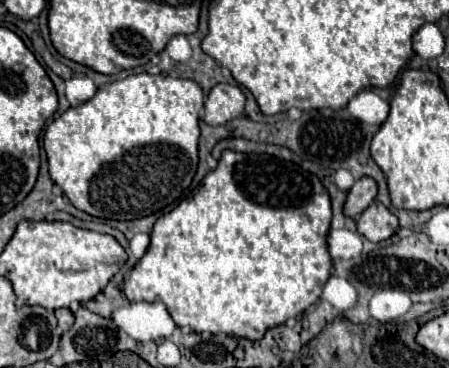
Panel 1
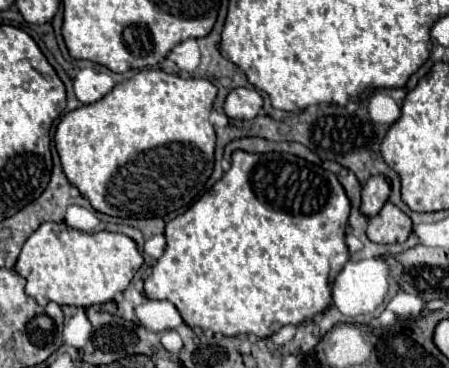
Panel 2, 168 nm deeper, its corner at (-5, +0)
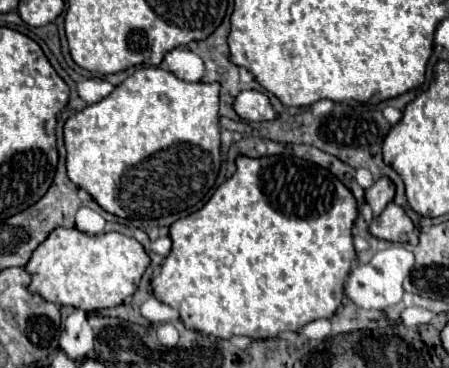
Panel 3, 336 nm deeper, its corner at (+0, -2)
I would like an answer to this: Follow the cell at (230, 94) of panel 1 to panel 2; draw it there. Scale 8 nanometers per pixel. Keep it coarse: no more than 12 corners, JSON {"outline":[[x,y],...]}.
{"outline":[[237,87],[223,109],[231,119],[253,119],[263,99],[255,89]]}

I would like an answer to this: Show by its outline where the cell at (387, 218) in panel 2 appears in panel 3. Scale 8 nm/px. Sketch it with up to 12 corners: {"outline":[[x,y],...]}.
{"outline":[[390,203],[372,219],[378,239],[418,245],[418,229]]}

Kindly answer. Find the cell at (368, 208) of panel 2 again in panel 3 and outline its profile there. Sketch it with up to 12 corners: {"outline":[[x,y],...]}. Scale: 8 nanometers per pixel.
{"outline":[[382,177],[366,189],[366,203],[374,217],[394,199],[396,187]]}

